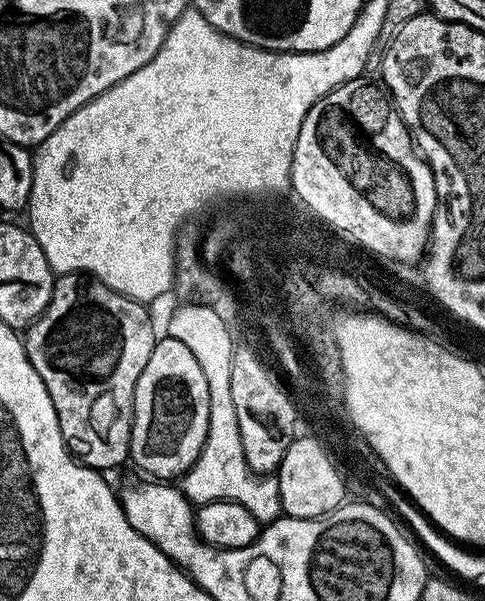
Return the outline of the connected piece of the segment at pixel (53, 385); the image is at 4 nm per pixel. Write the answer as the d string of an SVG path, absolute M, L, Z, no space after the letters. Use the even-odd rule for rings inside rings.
M60 274L56 276L56 285L54 286L52 297L46 306L46 310L37 320L32 322L26 330L26 335L23 337L26 354L30 358L34 370L38 370L38 378L42 378L42 382L46 386L46 390L50 394L50 402L54 402L54 410L58 414L58 426L62 430L62 438L66 442L68 451L88 468L97 470L116 468L123 460L127 461L129 459L130 453L128 447L130 446L130 438L132 437L132 403L134 402L134 390L138 386L138 378L142 374L146 362L150 362L150 354L154 350L158 339L156 328L152 325L152 316L144 308L147 307L141 301L132 300L129 296L123 296L121 292L116 292L110 286L102 283L101 280L89 278L84 274Z

